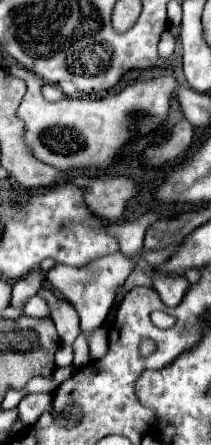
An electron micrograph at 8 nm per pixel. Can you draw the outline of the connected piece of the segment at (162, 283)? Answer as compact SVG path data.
M153 271L153 287L167 307L175 307L181 301L181 295L189 289L189 281L185 277L171 277Z

